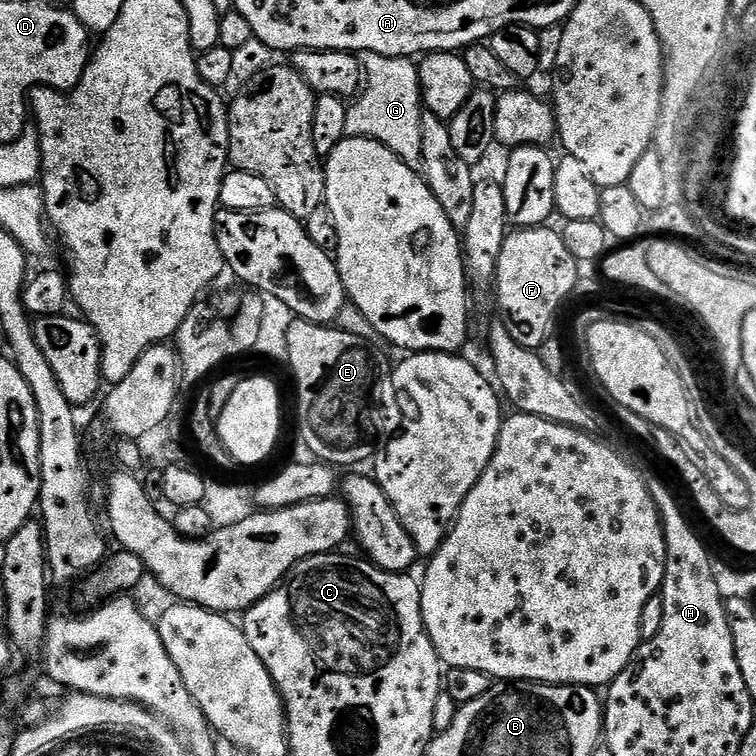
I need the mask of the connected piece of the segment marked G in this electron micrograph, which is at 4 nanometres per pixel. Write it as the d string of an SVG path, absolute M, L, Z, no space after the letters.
M373 52L362 56L362 87L349 107L346 118L346 137L361 136L386 146L406 166L419 169L422 162L422 107L420 70L411 59L402 56L383 56Z

